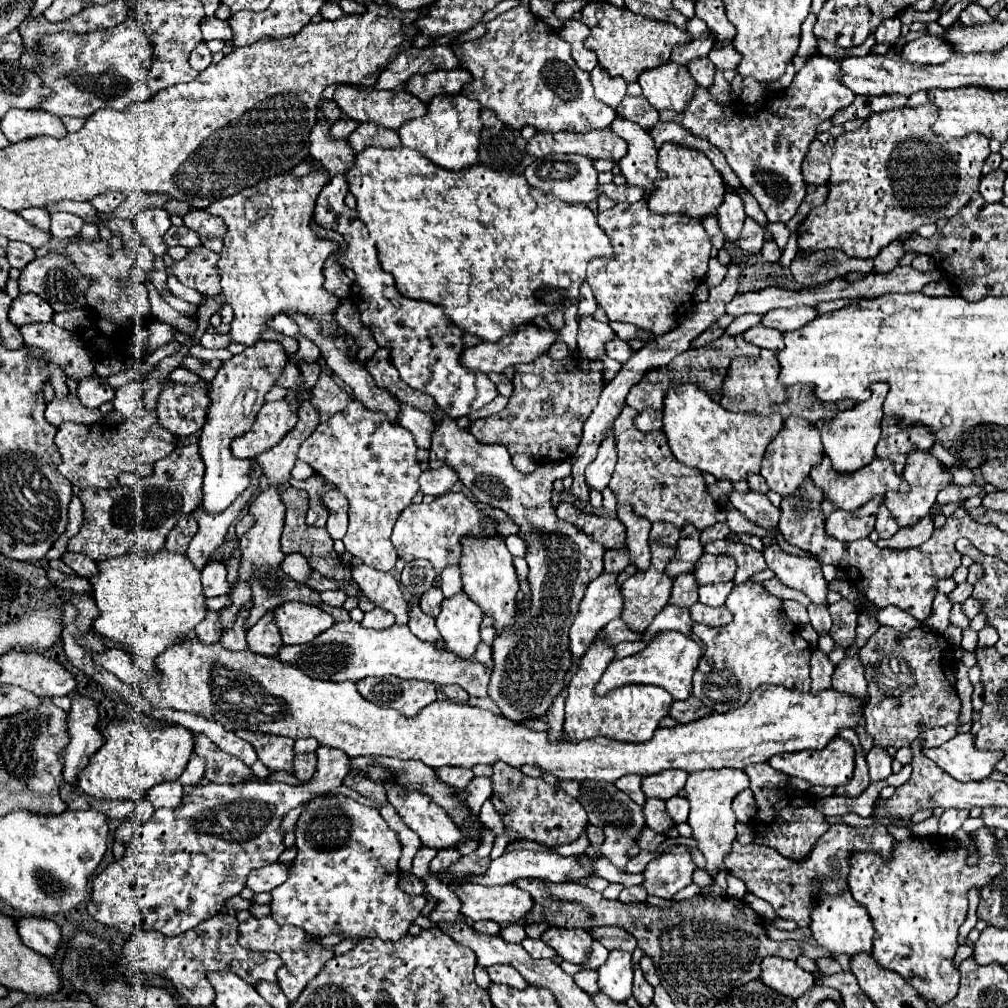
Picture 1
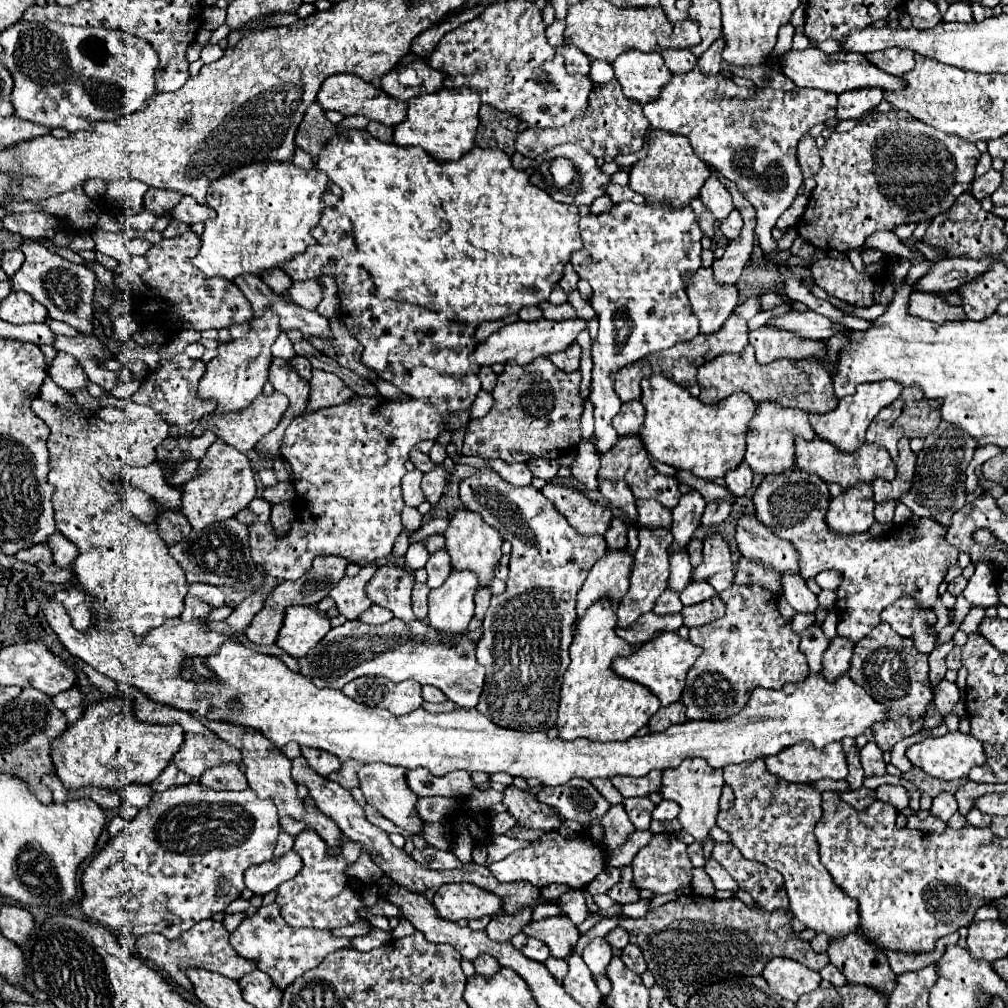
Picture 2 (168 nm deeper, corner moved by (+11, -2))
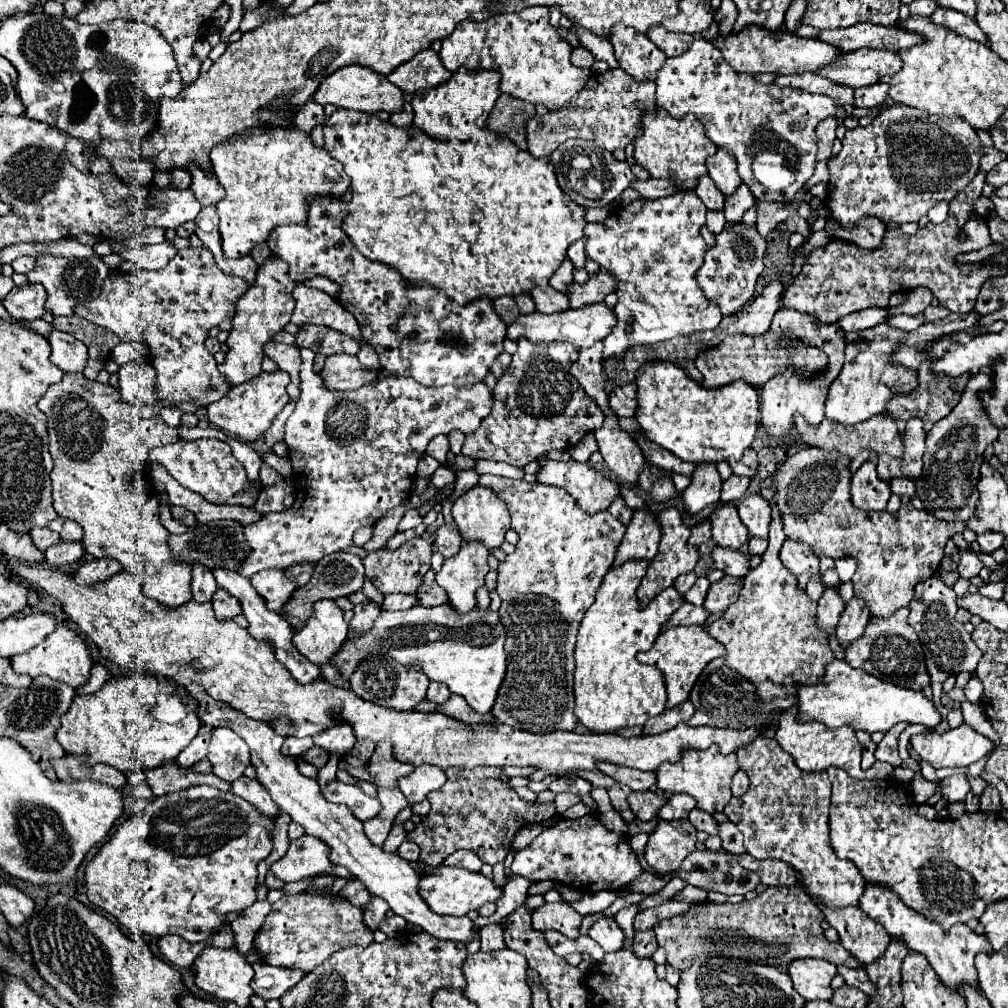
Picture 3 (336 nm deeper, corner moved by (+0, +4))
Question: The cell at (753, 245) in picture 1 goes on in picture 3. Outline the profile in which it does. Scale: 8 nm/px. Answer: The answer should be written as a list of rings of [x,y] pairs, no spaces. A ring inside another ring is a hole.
[[[741,183],[733,195],[725,197],[725,209],[723,209],[725,219],[727,219],[727,221],[741,221],[743,213],[745,213],[753,203],[755,203],[753,193],[749,191],[749,187],[745,187],[745,183]]]

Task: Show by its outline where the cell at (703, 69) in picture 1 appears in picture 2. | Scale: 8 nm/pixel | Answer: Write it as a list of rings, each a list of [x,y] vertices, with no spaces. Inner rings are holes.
[[[668,49],[662,53],[662,57],[674,75],[690,73],[690,69],[694,69],[698,63],[698,59],[688,49]]]

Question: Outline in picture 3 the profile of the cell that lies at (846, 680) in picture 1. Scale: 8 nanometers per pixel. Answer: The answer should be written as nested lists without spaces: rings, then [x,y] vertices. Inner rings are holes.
[[[853,597],[847,605],[845,611],[841,613],[841,619],[837,623],[837,639],[841,643],[841,647],[849,647],[851,641],[859,639],[869,623],[869,609],[865,607],[865,603],[861,603],[861,599]]]

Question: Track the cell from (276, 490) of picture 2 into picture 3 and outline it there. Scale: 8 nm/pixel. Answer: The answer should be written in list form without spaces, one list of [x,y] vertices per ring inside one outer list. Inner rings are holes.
[[[267,463],[261,465],[261,481],[263,485],[275,485],[279,481],[283,481],[283,475],[279,475],[275,469],[271,469]]]

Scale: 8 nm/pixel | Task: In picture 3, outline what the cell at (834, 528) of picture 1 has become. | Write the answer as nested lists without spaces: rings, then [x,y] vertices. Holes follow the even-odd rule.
[[[865,461],[865,463],[853,473],[851,497],[853,497],[853,505],[855,505],[857,509],[881,511],[881,509],[887,507],[889,495],[891,495],[889,483],[885,483],[883,479],[877,477],[875,463],[873,463],[873,461]]]

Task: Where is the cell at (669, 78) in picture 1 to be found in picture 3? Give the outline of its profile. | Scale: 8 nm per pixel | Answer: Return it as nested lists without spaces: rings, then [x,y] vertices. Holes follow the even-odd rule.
[[[617,25],[607,35],[607,39],[609,43],[613,43],[615,57],[621,67],[637,81],[653,81],[667,59],[665,53],[661,53],[655,43],[647,39],[647,35],[641,35],[631,27]]]

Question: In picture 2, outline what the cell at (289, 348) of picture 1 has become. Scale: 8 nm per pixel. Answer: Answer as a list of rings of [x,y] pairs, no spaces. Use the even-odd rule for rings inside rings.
[[[292,357],[290,359],[290,365],[292,365],[292,369],[300,375],[300,377],[304,377],[306,381],[310,381],[310,377],[312,377],[312,365],[310,365],[310,361],[306,359],[306,357]]]

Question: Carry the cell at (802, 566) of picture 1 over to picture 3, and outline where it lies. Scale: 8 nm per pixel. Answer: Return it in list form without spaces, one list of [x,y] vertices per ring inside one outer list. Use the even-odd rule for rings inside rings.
[[[753,493],[753,495],[747,495],[745,499],[741,499],[737,509],[739,509],[739,517],[741,517],[743,525],[747,527],[749,535],[767,539],[769,519],[771,519],[769,503],[759,493]]]

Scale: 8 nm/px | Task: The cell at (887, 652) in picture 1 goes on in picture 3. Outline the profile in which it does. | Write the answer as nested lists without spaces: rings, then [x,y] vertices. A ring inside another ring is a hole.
[[[907,607],[899,609],[889,617],[871,617],[865,635],[861,635],[861,639],[853,641],[845,649],[845,661],[849,661],[849,665],[853,665],[855,669],[863,669],[871,675],[877,675],[881,681],[895,683],[899,687],[907,687],[913,691],[923,691],[927,685],[931,685],[931,679],[925,669],[921,643],[913,627],[907,623],[907,617],[909,617]]]

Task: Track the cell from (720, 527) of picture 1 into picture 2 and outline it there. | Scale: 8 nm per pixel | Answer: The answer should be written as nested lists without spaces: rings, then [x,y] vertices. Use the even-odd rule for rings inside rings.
[[[716,501],[716,503],[708,503],[706,511],[702,515],[702,525],[706,527],[714,527],[724,523],[724,519],[730,515],[730,501]]]

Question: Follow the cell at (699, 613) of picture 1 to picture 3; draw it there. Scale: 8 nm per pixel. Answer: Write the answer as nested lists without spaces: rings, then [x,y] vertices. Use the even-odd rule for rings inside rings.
[[[725,575],[717,583],[711,583],[705,605],[703,605],[705,611],[707,613],[725,611],[733,601],[737,601],[741,587],[743,587],[743,579],[741,577],[729,577],[729,575]]]

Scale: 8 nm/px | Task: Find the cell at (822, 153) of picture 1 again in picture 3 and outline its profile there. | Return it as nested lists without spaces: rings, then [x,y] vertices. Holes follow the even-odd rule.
[[[823,119],[817,127],[817,137],[819,137],[819,153],[817,153],[817,161],[825,161],[831,155],[831,147],[835,141],[835,129],[837,129],[837,119]]]

